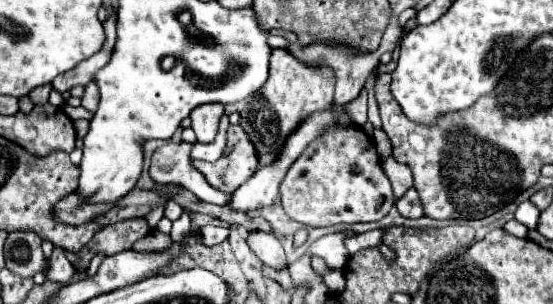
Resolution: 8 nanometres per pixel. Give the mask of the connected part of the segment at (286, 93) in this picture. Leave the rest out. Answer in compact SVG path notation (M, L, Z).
M275 48L271 54L269 64L269 80L257 92L251 104L269 104L273 108L273 116L277 116L277 142L273 144L273 152L281 152L285 138L303 122L309 114L329 108L333 104L333 90L335 90L335 74L333 68L327 64L307 64L295 58L287 48Z

